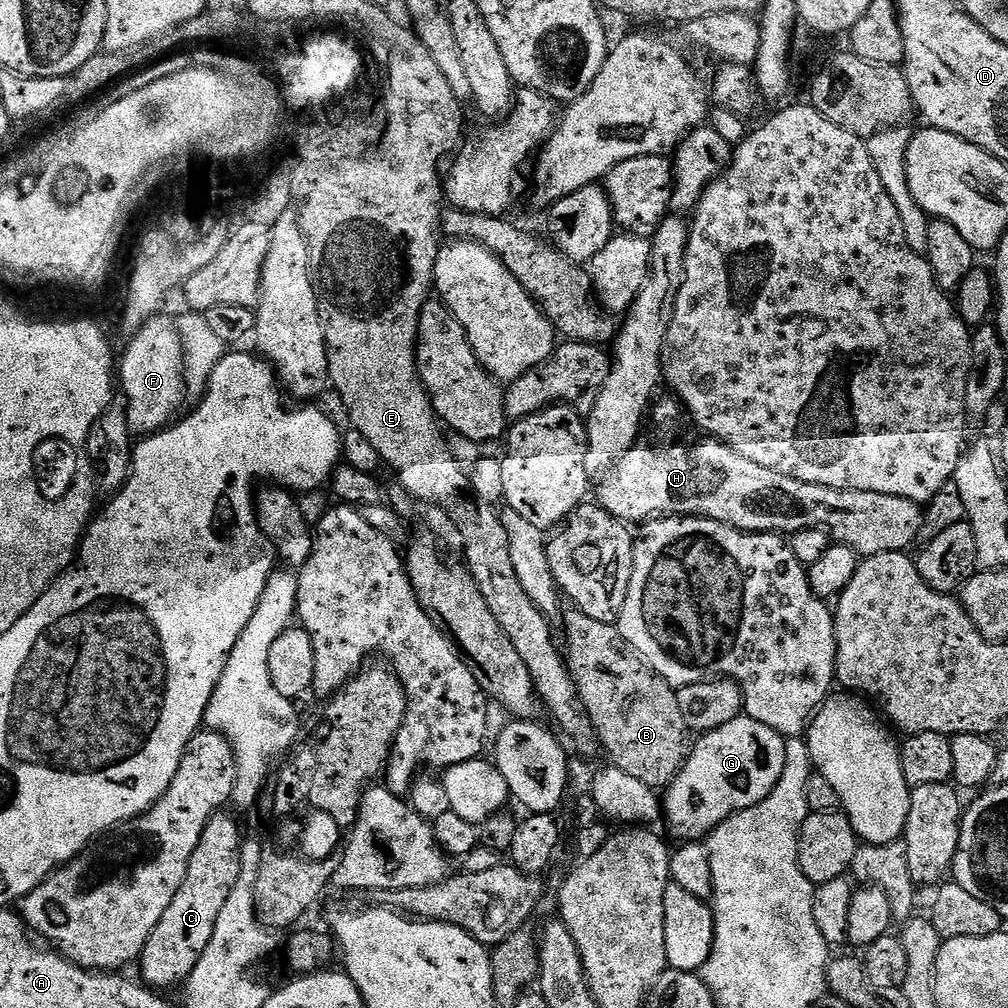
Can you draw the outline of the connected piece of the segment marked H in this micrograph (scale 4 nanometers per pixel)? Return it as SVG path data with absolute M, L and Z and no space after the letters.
M704 438L701 444L696 444L693 448L668 448L665 452L655 452L652 448L647 448L644 442L637 443L629 452L625 454L619 462L609 470L608 475L599 481L600 497L598 503L601 508L605 508L615 520L623 522L625 525L635 526L643 525L645 522L657 519L662 516L701 516L707 520L717 520L723 524L729 524L735 528L740 528L743 532L775 532L777 534L791 534L802 530L803 528L825 528L833 541L850 546L861 557L873 556L874 554L886 554L887 552L903 552L911 549L911 544L916 539L921 539L922 529L924 527L924 513L921 505L915 504L913 500L898 498L890 494L878 494L877 492L851 492L841 488L831 488L830 486L818 486L810 482L798 482L798 478L790 478L786 474L778 474L766 466L758 466L750 458L738 454L729 444L721 444L715 438Z

